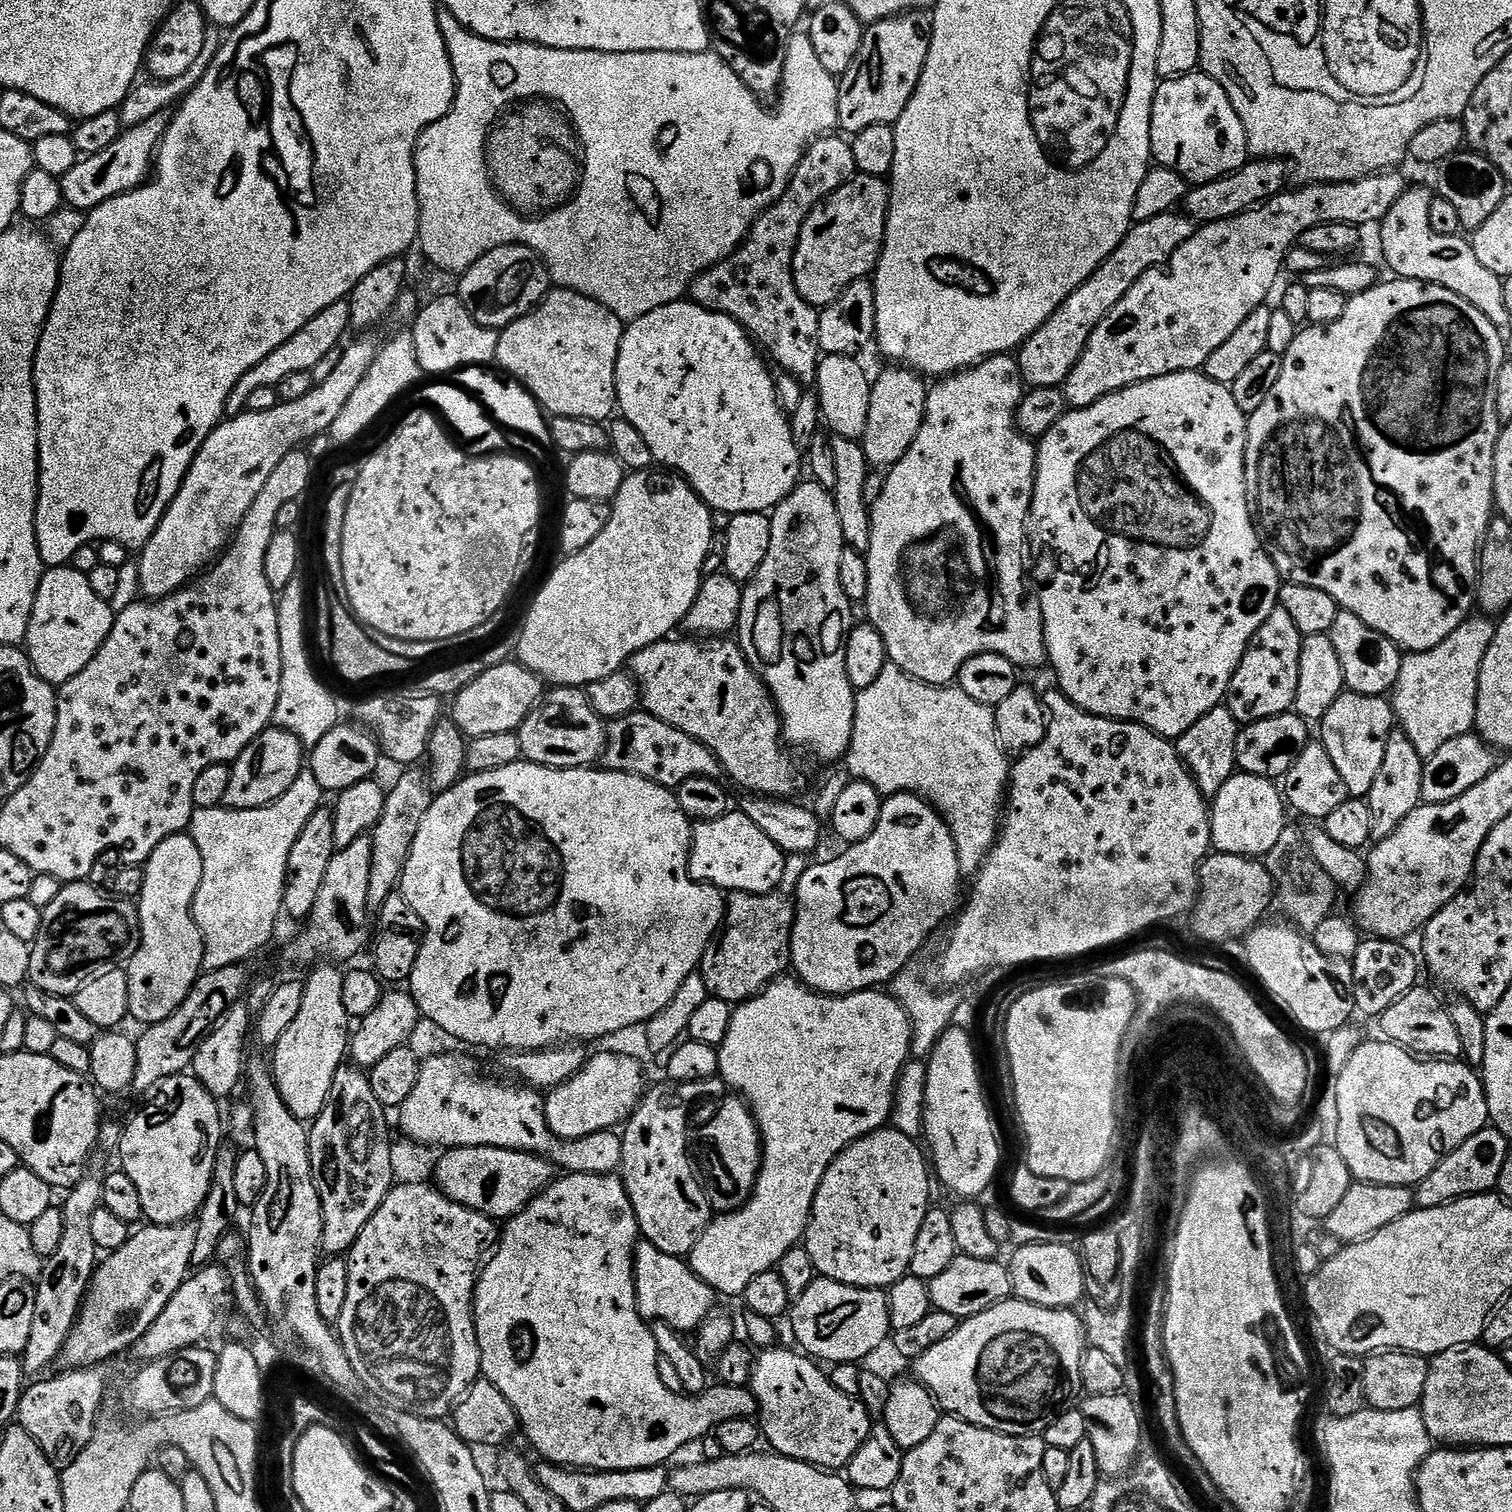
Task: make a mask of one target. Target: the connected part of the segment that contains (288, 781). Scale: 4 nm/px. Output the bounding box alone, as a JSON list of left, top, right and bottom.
[223,726,306,810]

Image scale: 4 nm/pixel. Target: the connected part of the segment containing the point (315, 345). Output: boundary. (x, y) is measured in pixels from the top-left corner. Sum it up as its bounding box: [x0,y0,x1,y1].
[225,300,352,417]

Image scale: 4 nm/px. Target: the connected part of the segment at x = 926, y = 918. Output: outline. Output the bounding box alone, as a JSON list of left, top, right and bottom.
[790,792,962,996]

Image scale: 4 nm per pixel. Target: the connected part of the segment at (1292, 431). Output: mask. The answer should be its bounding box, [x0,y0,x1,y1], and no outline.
[1244,279,1506,653]

